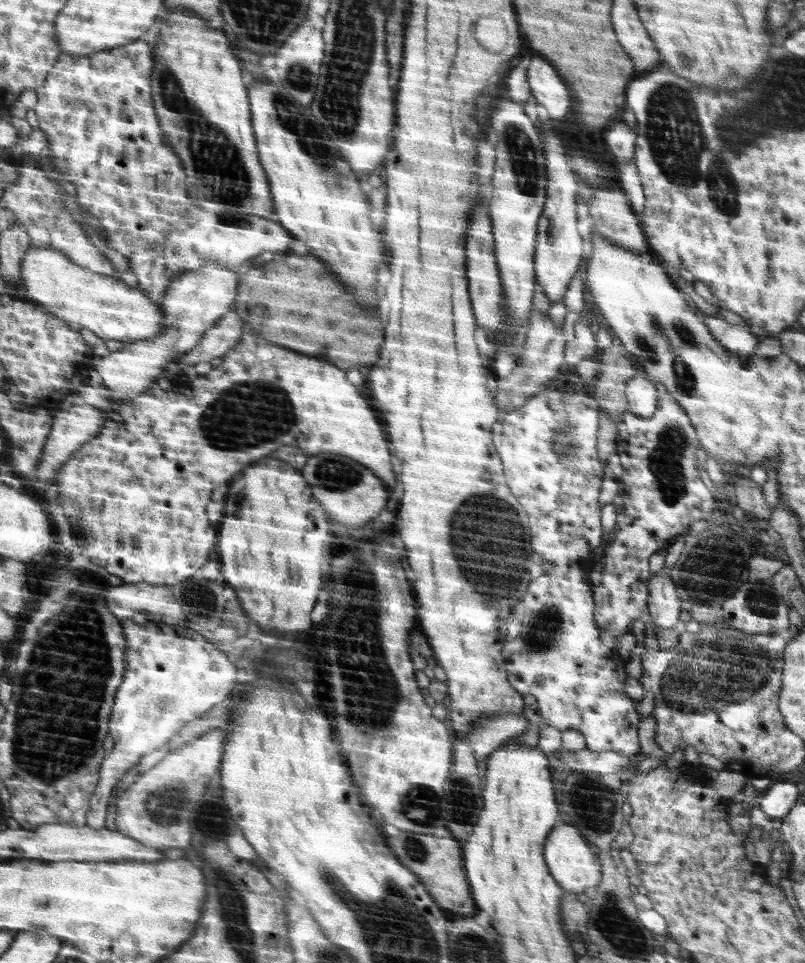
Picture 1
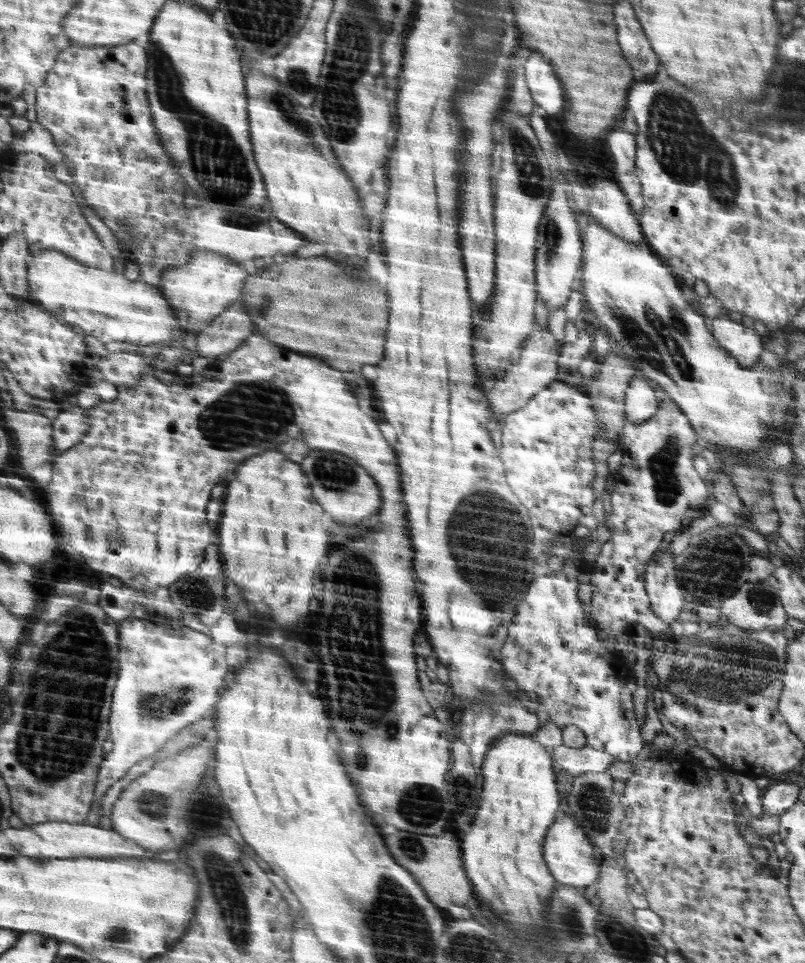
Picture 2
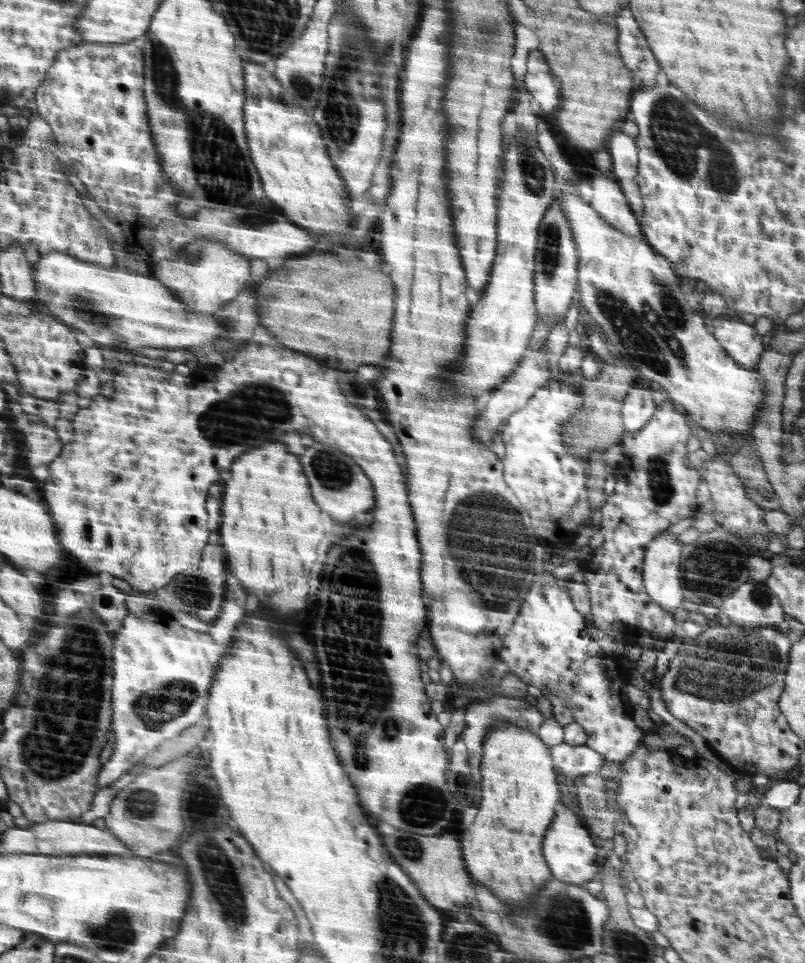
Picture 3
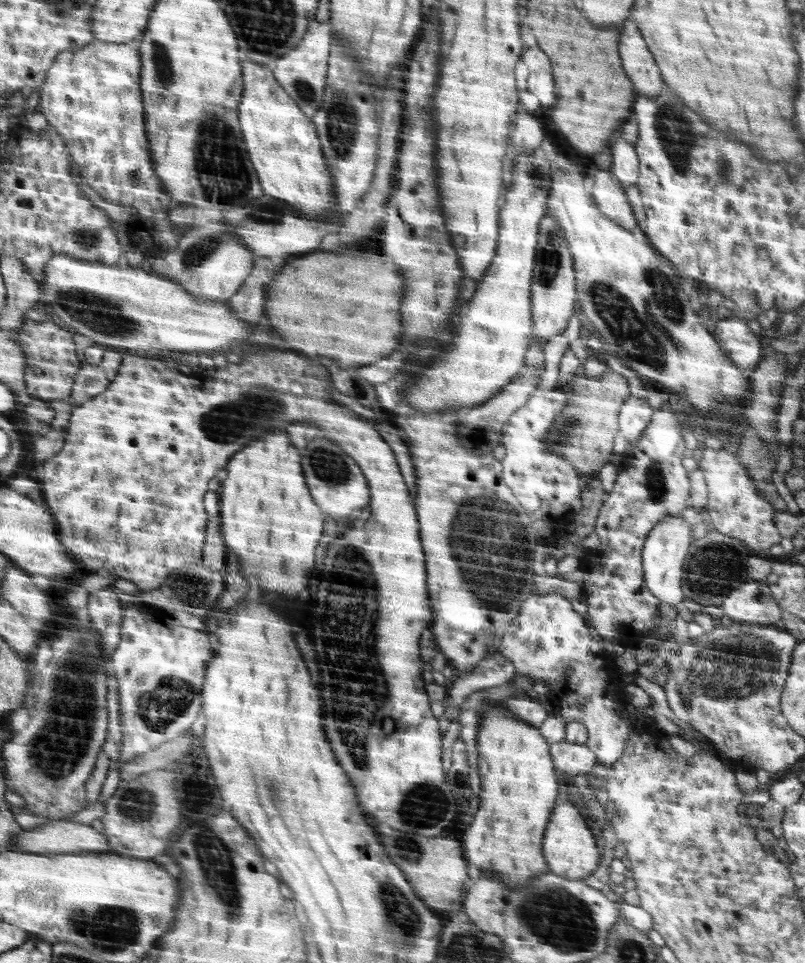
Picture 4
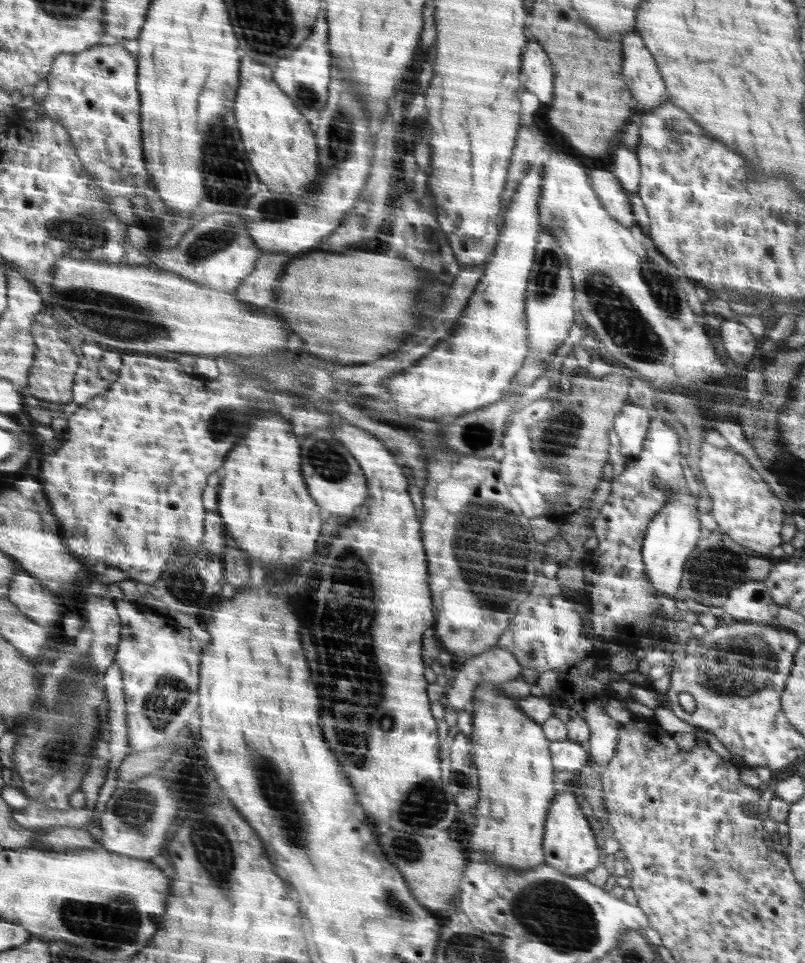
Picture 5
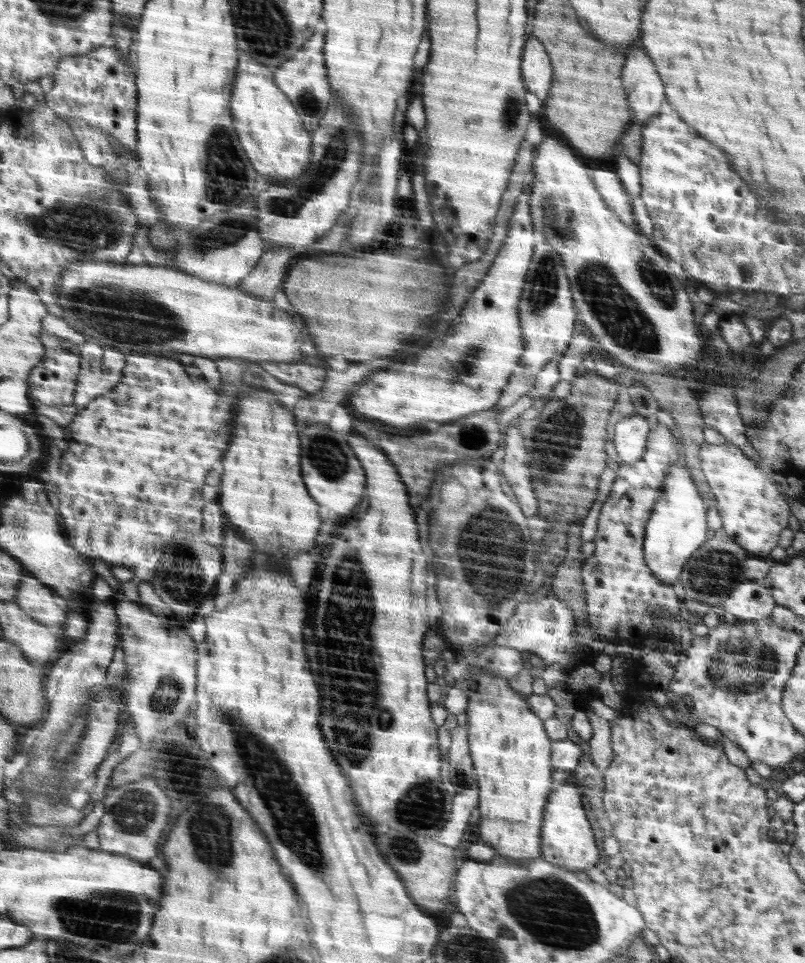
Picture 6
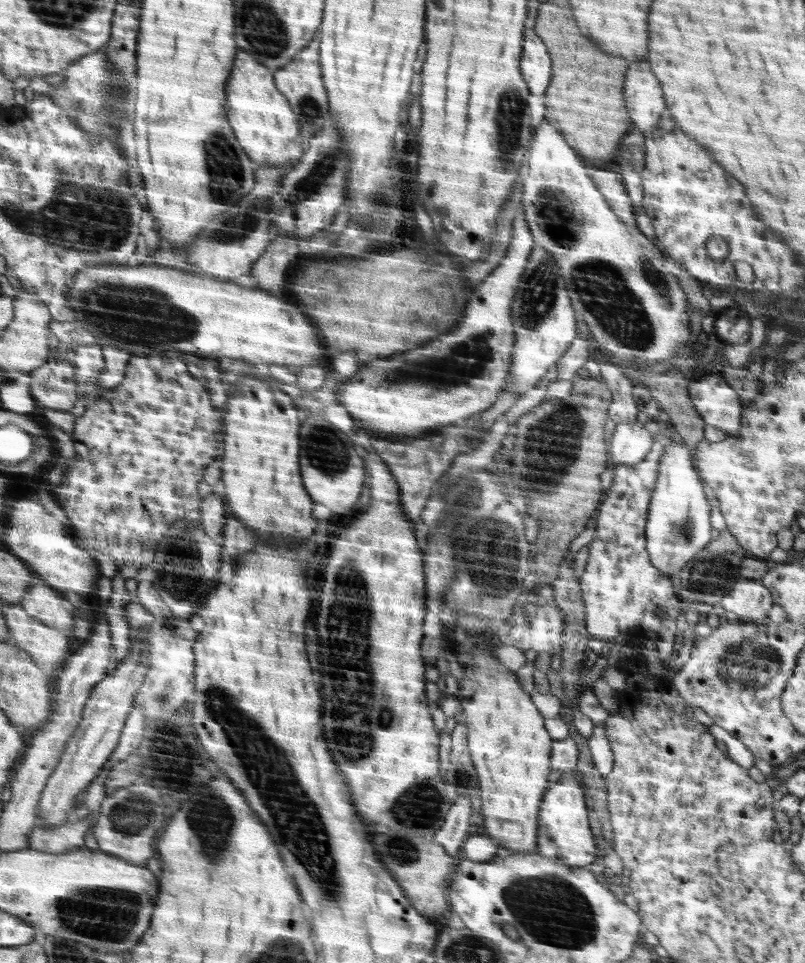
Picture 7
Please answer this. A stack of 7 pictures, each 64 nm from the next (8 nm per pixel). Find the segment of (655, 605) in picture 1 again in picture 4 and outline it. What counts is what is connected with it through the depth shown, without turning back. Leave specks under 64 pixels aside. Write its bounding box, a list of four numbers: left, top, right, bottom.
[641,511,694,605]

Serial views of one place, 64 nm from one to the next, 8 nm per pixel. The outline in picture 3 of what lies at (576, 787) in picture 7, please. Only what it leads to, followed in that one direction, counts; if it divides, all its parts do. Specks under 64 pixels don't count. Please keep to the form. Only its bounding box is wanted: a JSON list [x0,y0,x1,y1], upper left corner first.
[546,810,598,885]

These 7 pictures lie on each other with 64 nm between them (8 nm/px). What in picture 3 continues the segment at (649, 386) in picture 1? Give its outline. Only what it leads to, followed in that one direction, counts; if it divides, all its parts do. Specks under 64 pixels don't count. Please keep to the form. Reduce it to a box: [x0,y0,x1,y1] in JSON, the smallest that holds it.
[622,384,656,434]

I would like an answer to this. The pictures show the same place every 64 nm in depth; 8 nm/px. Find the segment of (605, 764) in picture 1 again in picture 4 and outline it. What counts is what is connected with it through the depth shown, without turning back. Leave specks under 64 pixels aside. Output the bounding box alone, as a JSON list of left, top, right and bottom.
[553,740,597,778]

